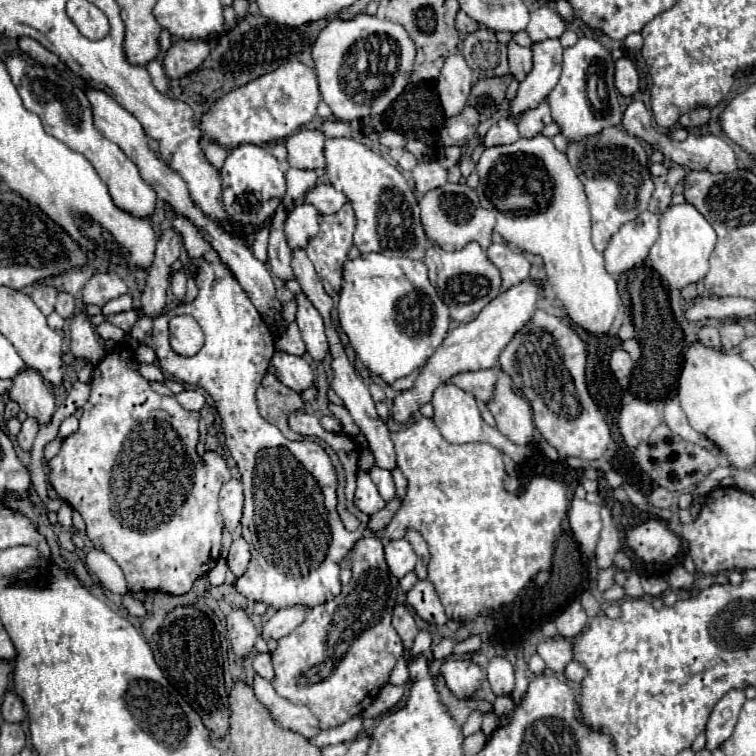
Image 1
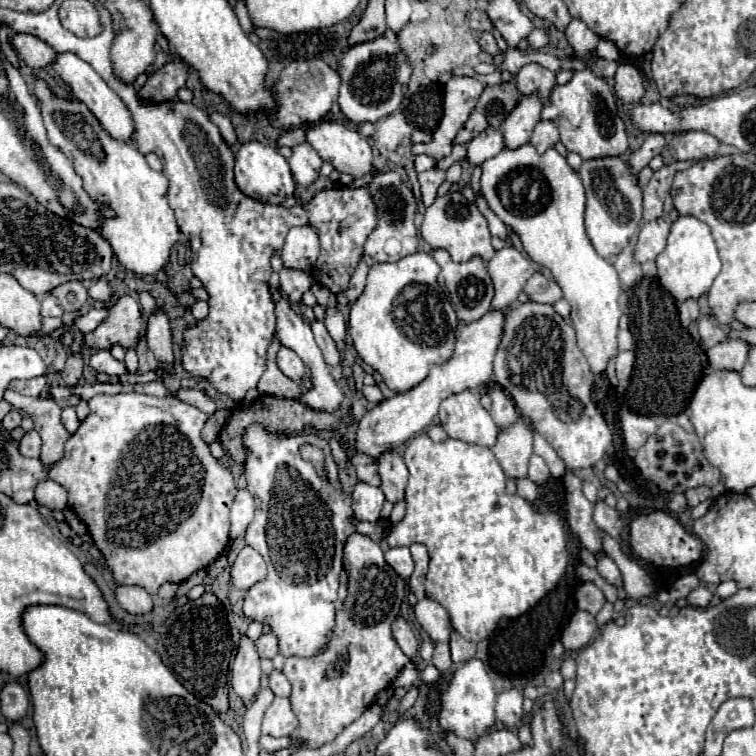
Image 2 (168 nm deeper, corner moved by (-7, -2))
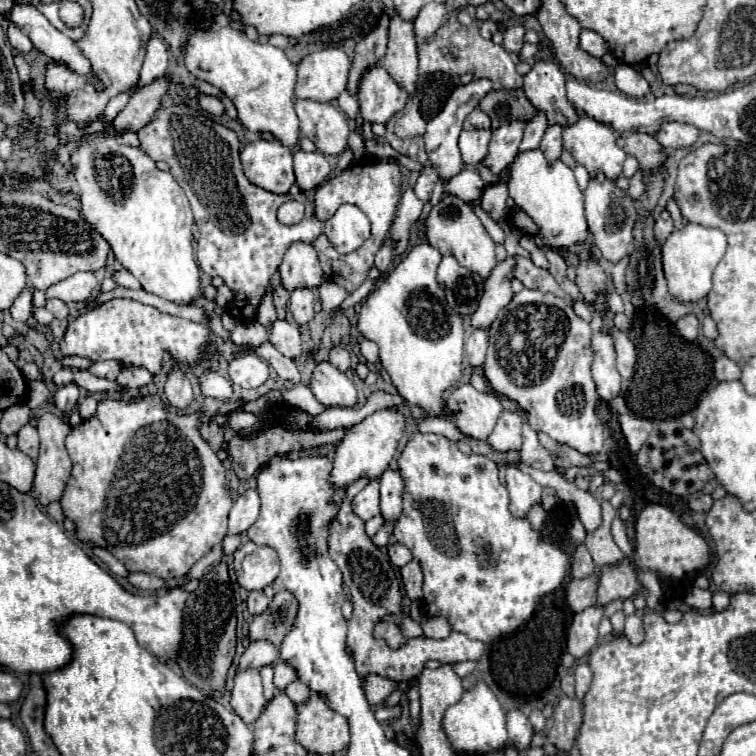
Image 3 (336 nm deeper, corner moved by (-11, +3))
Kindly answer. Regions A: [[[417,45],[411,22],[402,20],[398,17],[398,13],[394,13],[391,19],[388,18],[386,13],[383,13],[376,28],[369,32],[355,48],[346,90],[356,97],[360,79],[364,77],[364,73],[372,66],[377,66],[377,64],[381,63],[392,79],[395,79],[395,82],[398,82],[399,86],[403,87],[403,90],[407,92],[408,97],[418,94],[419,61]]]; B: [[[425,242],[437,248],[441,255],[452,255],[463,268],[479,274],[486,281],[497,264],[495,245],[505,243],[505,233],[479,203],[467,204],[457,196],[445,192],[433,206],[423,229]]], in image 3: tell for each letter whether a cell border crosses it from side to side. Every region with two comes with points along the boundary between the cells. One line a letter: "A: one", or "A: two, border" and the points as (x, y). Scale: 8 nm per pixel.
A: two, border (389, 19), (386, 47), (381, 63)
B: two, border (473, 205), (473, 211), (495, 244)

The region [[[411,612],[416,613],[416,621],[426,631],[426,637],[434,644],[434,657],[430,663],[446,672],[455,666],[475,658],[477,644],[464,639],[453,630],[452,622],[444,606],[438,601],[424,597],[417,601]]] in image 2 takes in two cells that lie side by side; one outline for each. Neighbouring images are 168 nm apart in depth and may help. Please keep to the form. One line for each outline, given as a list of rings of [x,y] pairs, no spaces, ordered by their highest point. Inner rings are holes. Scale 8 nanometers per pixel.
[[[424,597],[417,602],[411,612],[416,613],[416,621],[428,633],[426,637],[431,639],[434,644],[434,657],[430,663],[443,672],[446,672],[446,669],[449,669],[448,672],[450,672],[455,667],[449,649],[449,639],[453,632],[450,617],[445,607],[434,599]]]
[[[453,630],[451,639],[449,639],[449,649],[453,664],[458,666],[463,662],[469,661],[469,659],[475,658],[477,644],[464,639],[460,633]]]

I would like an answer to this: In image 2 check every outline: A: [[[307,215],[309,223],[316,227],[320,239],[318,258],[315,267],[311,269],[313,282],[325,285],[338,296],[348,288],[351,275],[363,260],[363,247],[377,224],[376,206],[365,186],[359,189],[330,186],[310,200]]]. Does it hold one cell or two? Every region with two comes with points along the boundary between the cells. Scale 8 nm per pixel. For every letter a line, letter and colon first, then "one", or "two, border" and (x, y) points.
A: one

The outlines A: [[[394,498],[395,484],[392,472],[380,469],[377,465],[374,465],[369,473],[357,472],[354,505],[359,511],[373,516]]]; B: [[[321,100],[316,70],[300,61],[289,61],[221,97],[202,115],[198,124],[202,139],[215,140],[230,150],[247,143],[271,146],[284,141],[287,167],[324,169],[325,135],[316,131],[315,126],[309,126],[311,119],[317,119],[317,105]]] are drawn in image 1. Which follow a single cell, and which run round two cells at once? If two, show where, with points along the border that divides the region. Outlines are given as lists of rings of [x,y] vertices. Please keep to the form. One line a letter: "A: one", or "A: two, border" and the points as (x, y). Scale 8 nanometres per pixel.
A: two, border (369, 473), (368, 475), (378, 493), (386, 502)
B: two, border (309, 126), (298, 129), (288, 135), (284, 141)

